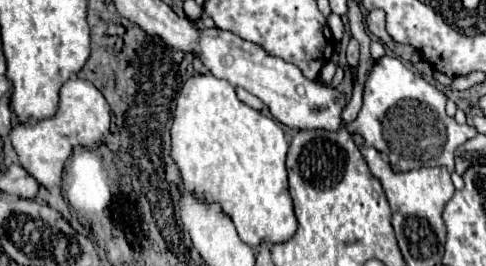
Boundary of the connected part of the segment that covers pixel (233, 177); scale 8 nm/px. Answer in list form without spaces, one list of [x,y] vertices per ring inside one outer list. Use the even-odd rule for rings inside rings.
[[[196,73],[184,83],[172,121],[172,159],[180,169],[184,187],[194,195],[204,195],[206,201],[220,201],[222,209],[234,221],[240,239],[250,247],[262,241],[284,243],[296,233],[296,217],[286,179],[286,151],[288,141],[280,123],[242,103],[230,83],[210,73]]]

